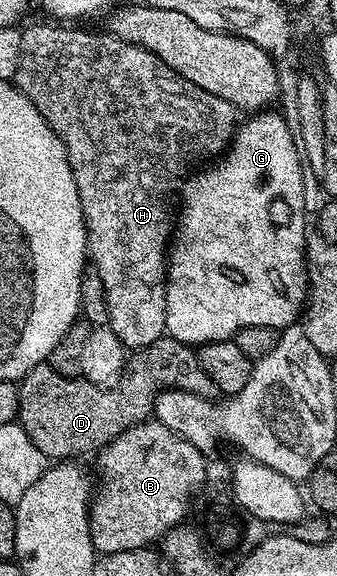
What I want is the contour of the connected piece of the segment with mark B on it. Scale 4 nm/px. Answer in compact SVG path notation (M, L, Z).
M150 419L143 424L136 424L133 428L128 428L123 434L119 434L119 438L115 438L112 442L105 445L96 453L97 459L97 476L101 479L101 485L96 485L95 491L91 496L89 505L89 525L91 526L91 542L93 543L93 551L101 556L110 556L111 554L119 554L127 550L139 550L156 545L156 540L160 541L166 534L176 528L178 524L186 519L185 516L189 512L189 499L192 498L193 492L197 492L201 488L201 483L205 480L205 460L206 457L195 446L191 446L191 442L187 442L179 434L175 434L171 430L167 430L167 426L163 426L157 419Z

